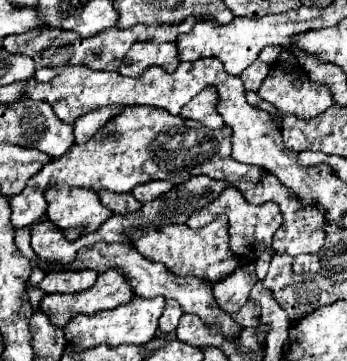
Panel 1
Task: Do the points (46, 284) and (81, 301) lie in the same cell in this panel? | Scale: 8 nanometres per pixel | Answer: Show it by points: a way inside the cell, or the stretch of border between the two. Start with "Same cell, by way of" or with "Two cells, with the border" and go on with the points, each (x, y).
Two cells, with the border (45, 294), (53, 295), (60, 293), (61, 295), (68, 295), (74, 294), (74, 292), (83, 292), (96, 283), (99, 273)

